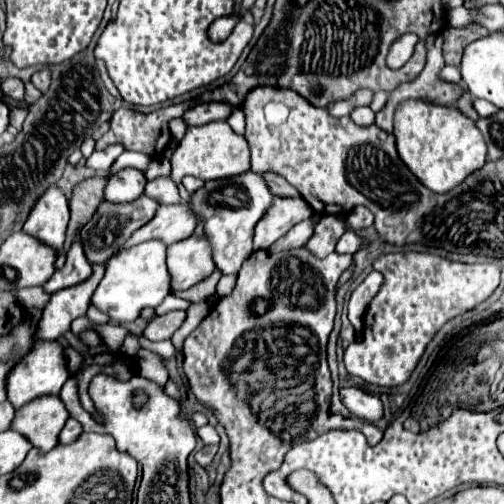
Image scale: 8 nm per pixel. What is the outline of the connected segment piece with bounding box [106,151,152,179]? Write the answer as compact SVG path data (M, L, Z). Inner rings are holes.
M124 151L114 163L112 163L112 167L110 167L110 173L106 175L106 179L110 177L110 175L114 175L114 173L118 173L120 169L124 169L124 167L136 167L136 169L140 169L140 171L144 171L146 167L148 167L148 163L150 163L152 159L148 159L146 155L142 155L142 153L130 153L130 151Z

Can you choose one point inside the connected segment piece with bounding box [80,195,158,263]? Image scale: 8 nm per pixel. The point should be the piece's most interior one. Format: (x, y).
(103, 236)

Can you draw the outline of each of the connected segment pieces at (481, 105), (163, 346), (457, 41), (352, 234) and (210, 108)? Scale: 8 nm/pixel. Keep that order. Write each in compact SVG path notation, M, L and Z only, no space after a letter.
M479 98L474 100L473 106L481 118L490 117L492 113L496 113L499 110L492 103Z
M138 336L138 340L142 348L154 351L167 360L175 358L176 352L171 340L152 342L143 336Z
M472 25L466 29L458 29L458 31L442 31L442 35L444 35L444 61L446 61L446 65L460 67L464 47L476 39L486 37L488 31L480 25Z
M346 229L344 235L336 243L336 253L350 253L352 255L352 253L356 253L360 249L360 243L362 243L360 235L356 231L352 231L352 229Z
M210 101L210 103L200 103L192 109L188 109L184 113L184 119L186 119L188 125L206 125L206 123L212 123L212 121L228 119L230 113L232 113L232 105Z

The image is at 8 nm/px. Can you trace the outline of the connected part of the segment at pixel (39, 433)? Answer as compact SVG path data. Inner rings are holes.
M44 395L16 411L12 429L28 437L28 441L40 453L48 453L52 447L56 447L58 433L68 417L70 415L58 395Z

